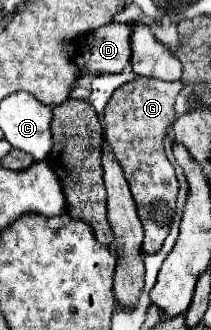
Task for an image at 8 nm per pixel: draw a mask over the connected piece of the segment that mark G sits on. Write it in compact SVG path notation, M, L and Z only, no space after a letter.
M137 76L137 80L131 80L115 90L111 102L105 108L105 136L131 186L137 214L145 228L143 250L149 254L161 250L177 208L179 180L175 176L175 168L165 156L163 136L167 124L173 120L173 100L183 88L185 86L179 80L165 82L157 78Z

